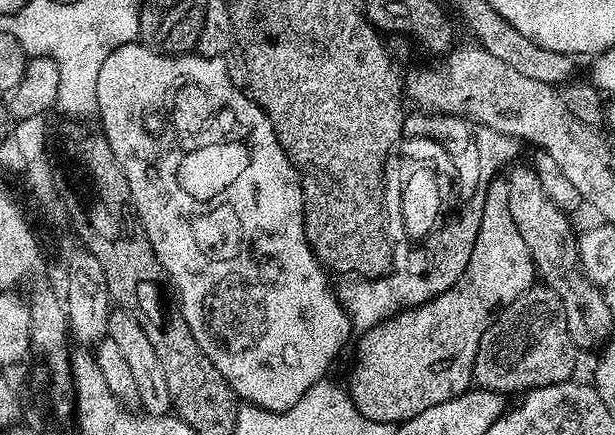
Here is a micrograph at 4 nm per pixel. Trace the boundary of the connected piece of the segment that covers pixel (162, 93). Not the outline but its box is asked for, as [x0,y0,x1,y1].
[97,42,351,412]

